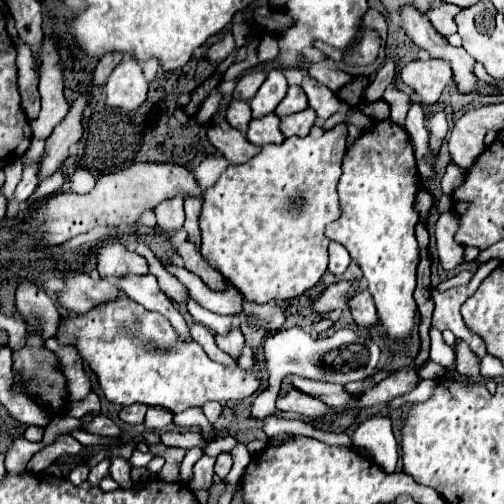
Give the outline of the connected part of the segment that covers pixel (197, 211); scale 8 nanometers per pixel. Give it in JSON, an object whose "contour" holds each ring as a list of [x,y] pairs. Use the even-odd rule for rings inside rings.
{"contour":[[[185,199],[185,231],[189,233],[189,241],[201,249],[201,231],[199,231],[199,215],[201,215],[201,199]]]}

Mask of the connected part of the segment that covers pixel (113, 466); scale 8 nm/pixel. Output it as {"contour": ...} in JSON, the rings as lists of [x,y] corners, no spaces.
{"contour":[[[108,456],[110,459],[110,476],[119,484],[120,487],[128,489],[133,486],[130,478],[132,465],[122,457]]]}

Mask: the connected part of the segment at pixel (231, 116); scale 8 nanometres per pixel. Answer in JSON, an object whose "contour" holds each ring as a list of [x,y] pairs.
{"contour":[[[231,101],[229,109],[227,109],[227,121],[231,123],[231,127],[235,127],[241,133],[247,133],[249,121],[251,121],[251,107],[245,101]]]}

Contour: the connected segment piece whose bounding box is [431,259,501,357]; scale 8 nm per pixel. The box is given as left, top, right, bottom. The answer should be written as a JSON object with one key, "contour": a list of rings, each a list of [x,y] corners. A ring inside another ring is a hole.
{"contour":[[[491,259],[489,263],[483,263],[479,265],[477,273],[473,275],[473,279],[463,285],[463,287],[453,287],[453,289],[447,289],[447,291],[439,291],[437,287],[431,287],[431,299],[435,303],[435,311],[433,311],[433,327],[445,331],[447,327],[455,333],[455,337],[463,339],[471,349],[473,353],[477,353],[479,357],[485,357],[487,355],[487,345],[485,341],[473,333],[465,323],[463,323],[463,317],[461,317],[461,305],[477,291],[477,287],[481,285],[481,281],[499,265],[501,261],[497,259]]]}

